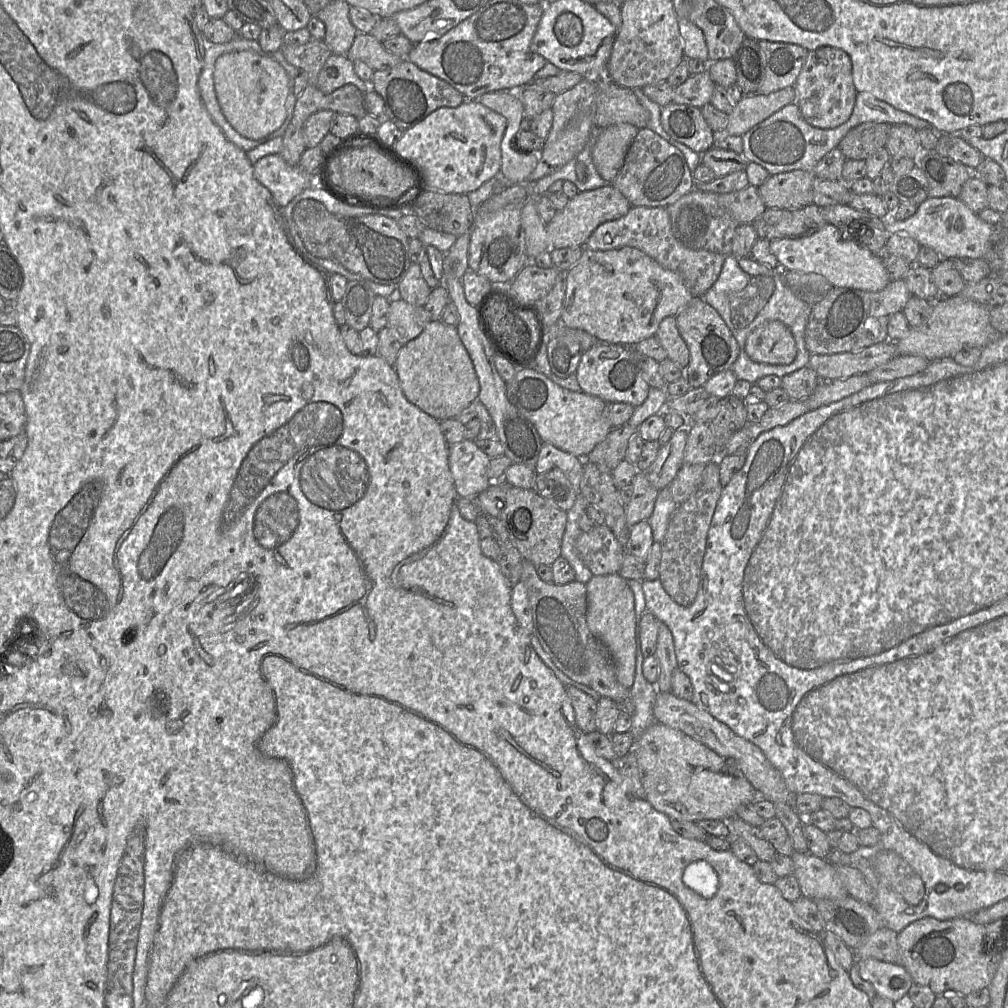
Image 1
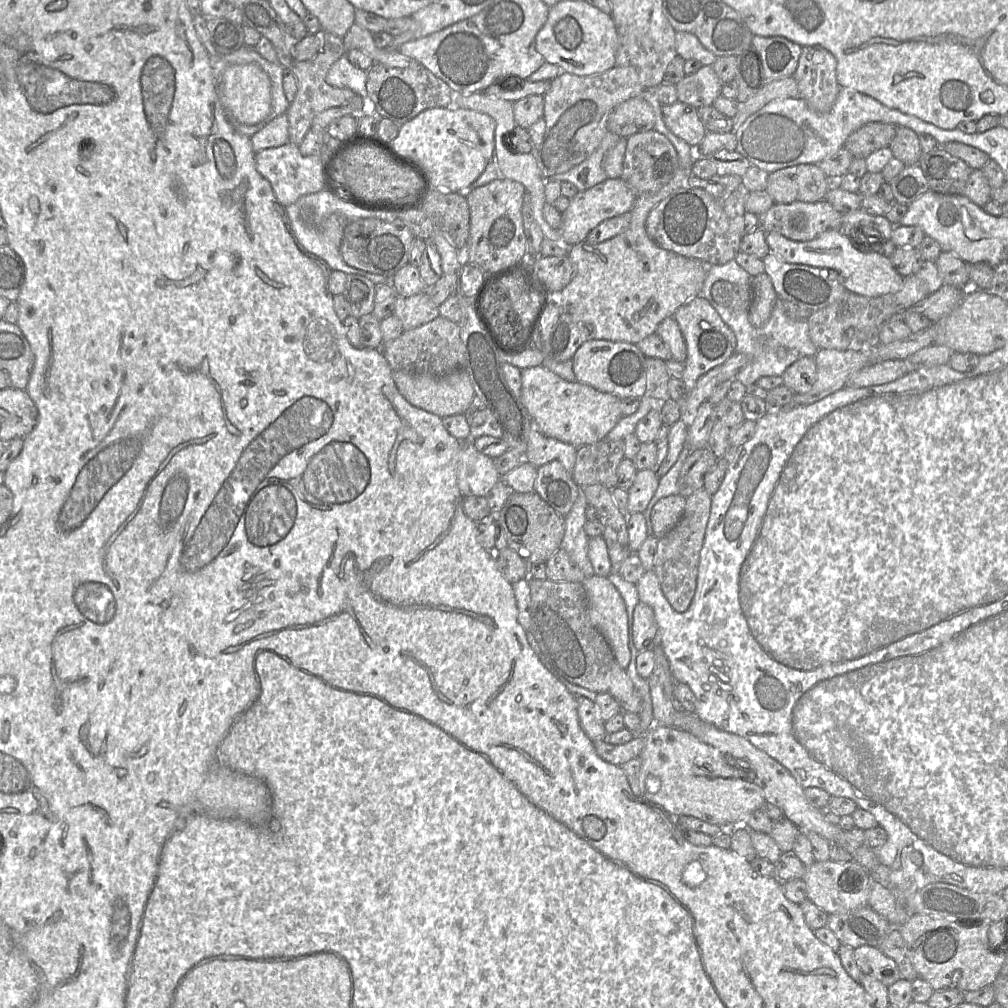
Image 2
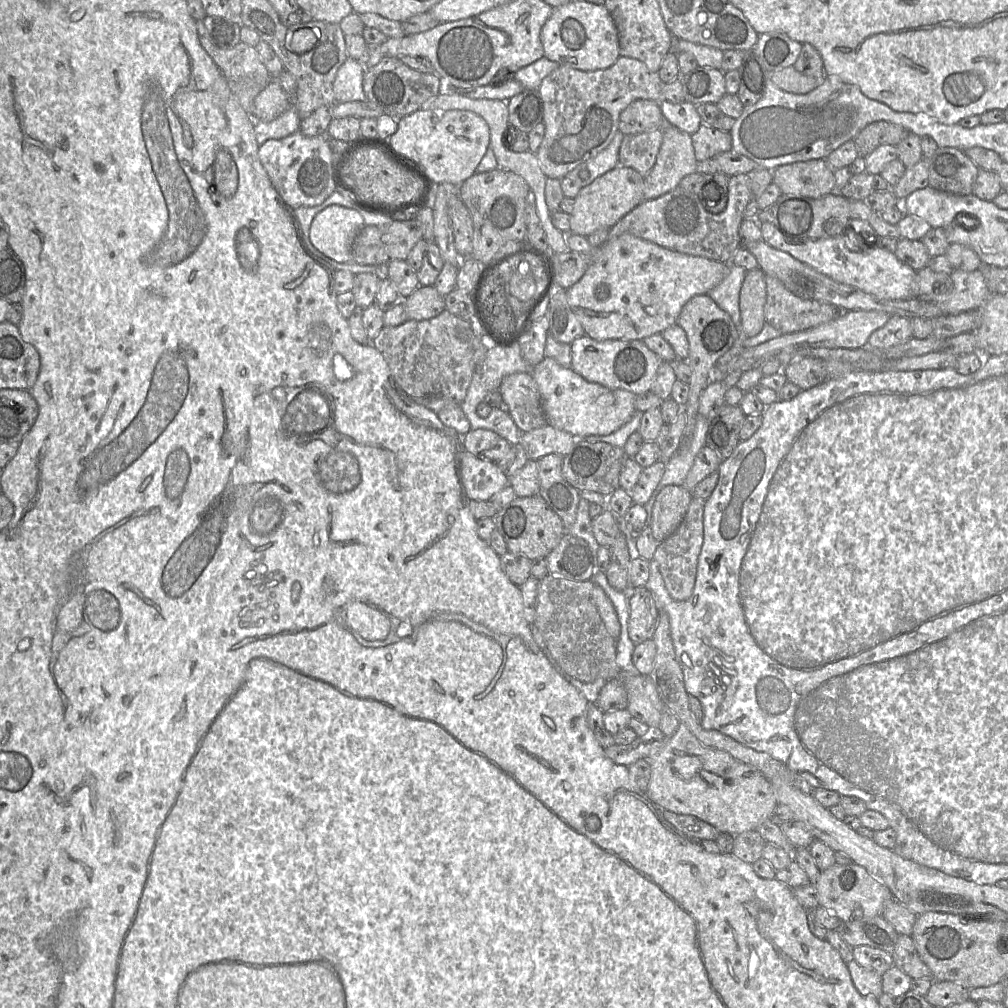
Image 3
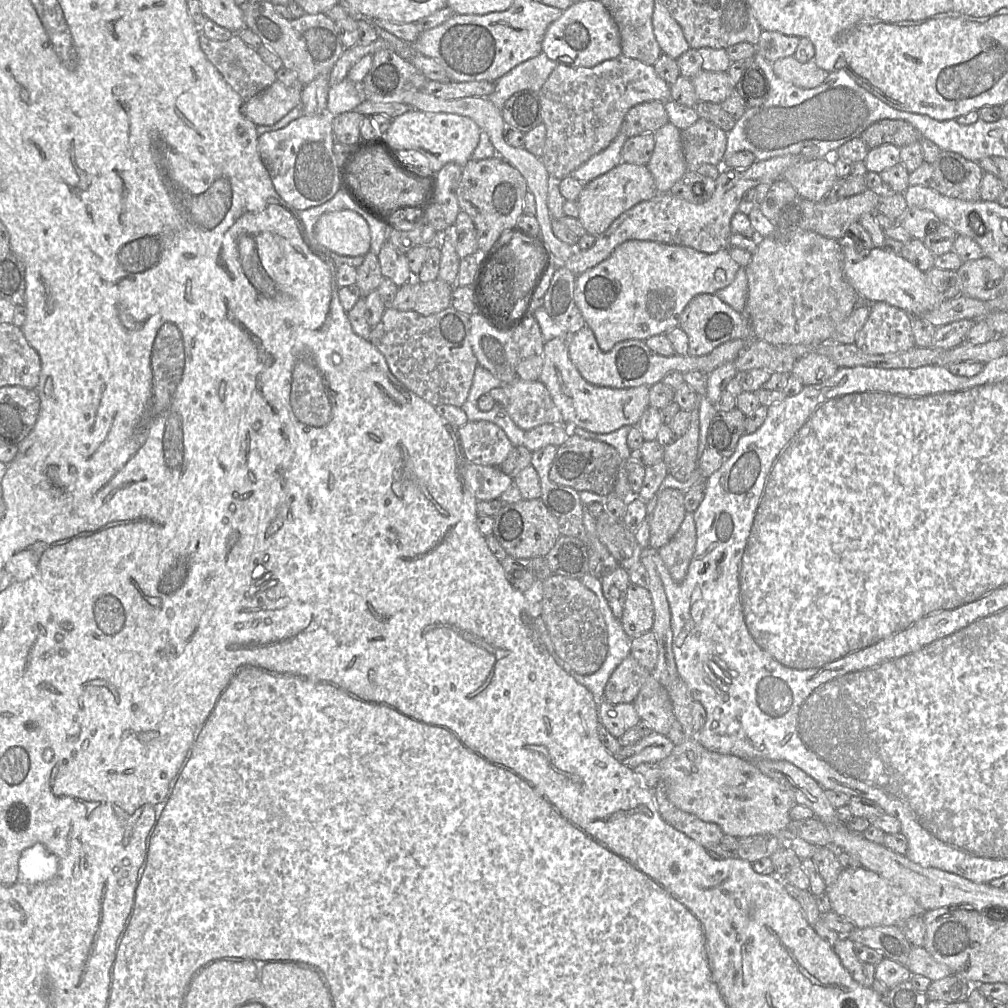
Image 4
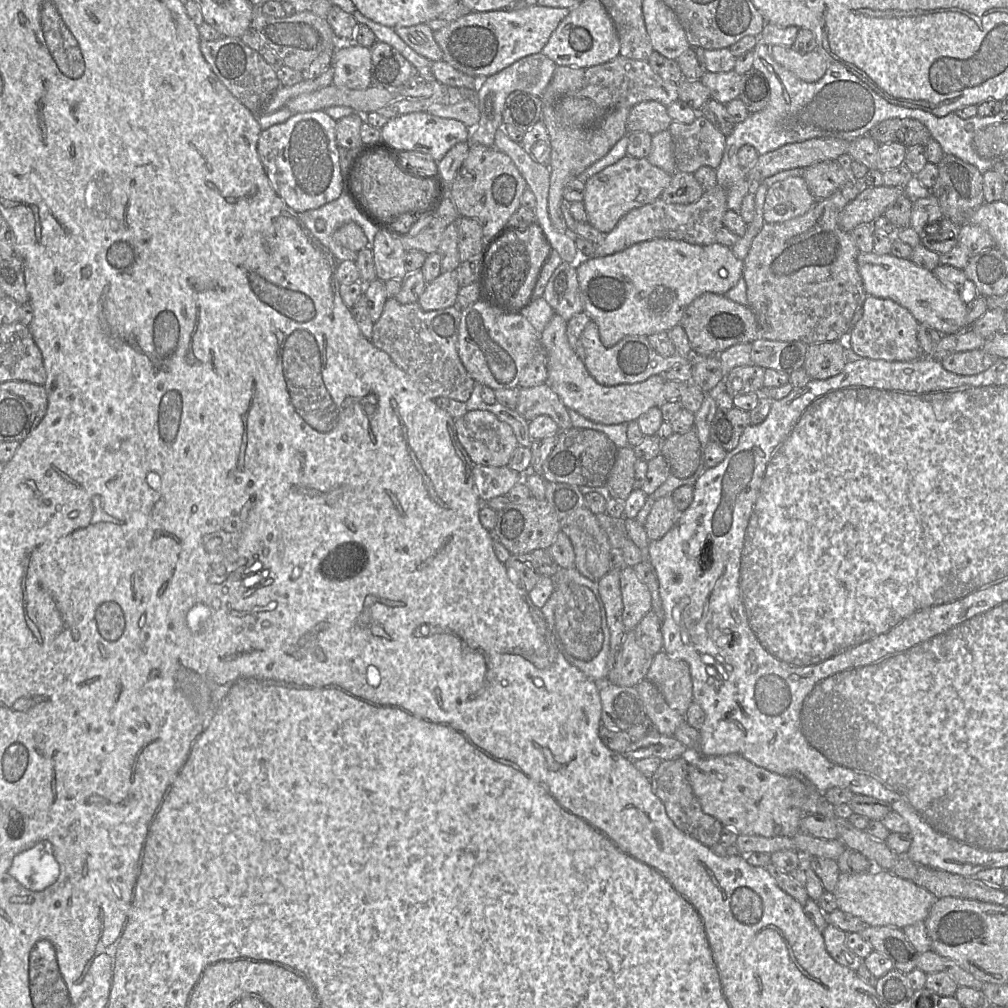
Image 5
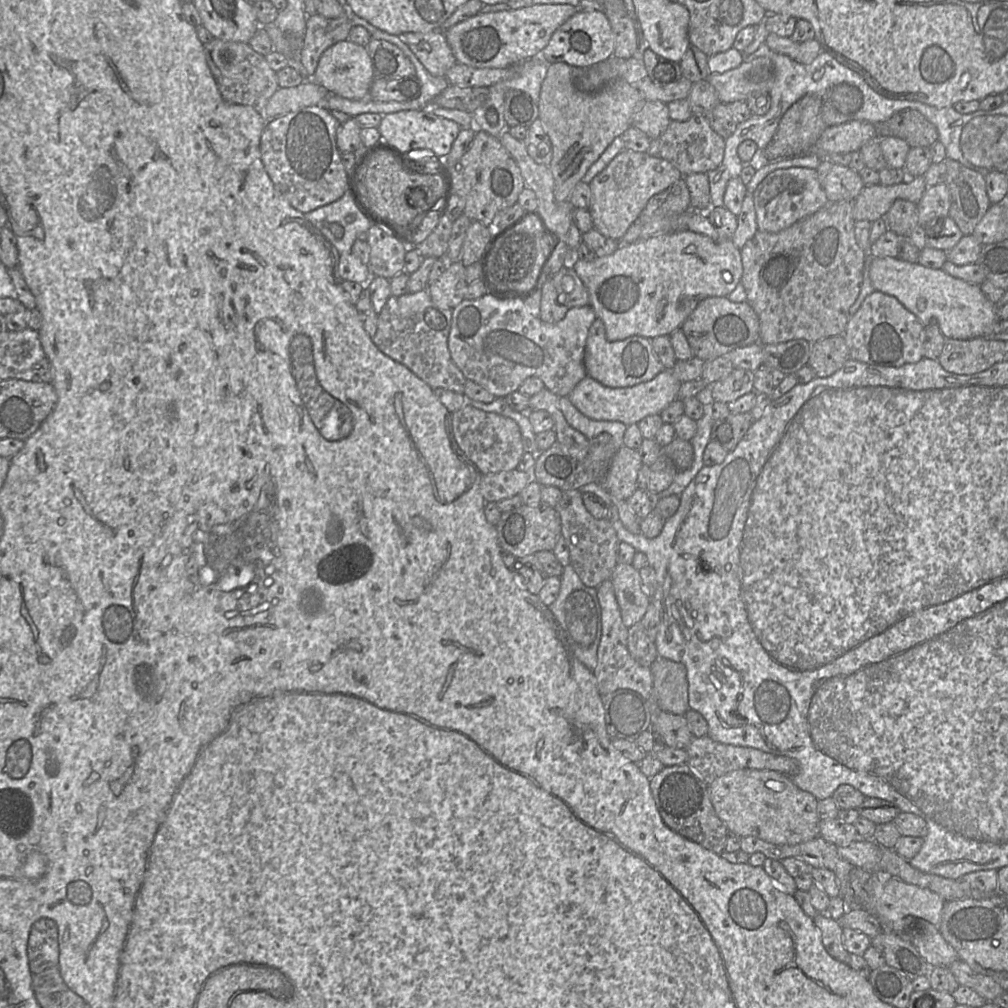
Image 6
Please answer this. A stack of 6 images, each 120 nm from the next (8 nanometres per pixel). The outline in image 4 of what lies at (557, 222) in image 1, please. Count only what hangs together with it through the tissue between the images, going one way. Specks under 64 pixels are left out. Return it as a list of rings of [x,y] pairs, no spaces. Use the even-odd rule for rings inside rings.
[[[620,162],[605,174],[585,184],[577,199],[578,220],[588,234],[602,234],[624,211],[657,194],[654,179],[646,165]]]

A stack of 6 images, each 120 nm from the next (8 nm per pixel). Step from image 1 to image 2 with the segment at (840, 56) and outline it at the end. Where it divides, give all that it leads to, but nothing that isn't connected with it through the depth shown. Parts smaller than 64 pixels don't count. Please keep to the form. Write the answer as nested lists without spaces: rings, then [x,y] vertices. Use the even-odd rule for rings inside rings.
[[[804,46],[793,75],[799,98],[818,113],[826,113],[833,106],[841,86],[837,81],[837,60],[822,46]]]

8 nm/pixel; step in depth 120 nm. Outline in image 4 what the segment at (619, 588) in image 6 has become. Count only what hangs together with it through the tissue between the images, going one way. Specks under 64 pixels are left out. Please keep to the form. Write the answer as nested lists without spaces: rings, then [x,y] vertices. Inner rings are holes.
[[[630,582],[620,621],[625,633],[631,639],[652,629],[654,607],[648,588]]]

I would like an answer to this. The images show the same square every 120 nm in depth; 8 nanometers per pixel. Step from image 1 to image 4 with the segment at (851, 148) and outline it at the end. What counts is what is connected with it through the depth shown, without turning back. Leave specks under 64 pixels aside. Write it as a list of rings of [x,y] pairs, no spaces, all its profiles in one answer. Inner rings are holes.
[[[882,119],[870,125],[859,137],[872,149],[884,144],[904,147],[921,141],[919,130],[905,120]]]

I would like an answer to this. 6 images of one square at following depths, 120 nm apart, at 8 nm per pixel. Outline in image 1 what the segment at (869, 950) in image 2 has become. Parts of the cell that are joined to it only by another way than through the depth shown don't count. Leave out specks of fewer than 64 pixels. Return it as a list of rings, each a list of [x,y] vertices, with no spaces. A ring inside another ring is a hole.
[[[874,958],[857,959],[857,962],[862,977],[873,984],[877,995],[893,1002],[908,994],[914,983],[900,964]]]

